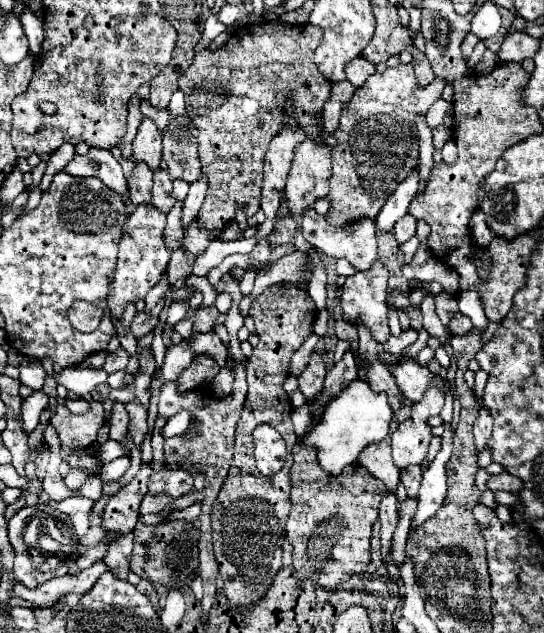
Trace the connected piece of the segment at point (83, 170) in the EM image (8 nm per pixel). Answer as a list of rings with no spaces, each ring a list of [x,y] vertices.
[[[92,148],[86,156],[78,156],[76,154],[74,160],[64,170],[70,172],[72,176],[80,176],[80,178],[88,178],[88,176],[100,178],[110,190],[120,194],[120,198],[124,200],[124,204],[128,208],[128,204],[130,204],[128,184],[126,184],[122,166],[112,156],[112,152],[108,152],[108,150],[94,150]]]

